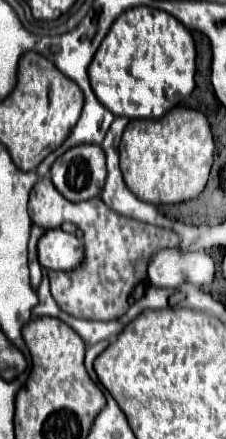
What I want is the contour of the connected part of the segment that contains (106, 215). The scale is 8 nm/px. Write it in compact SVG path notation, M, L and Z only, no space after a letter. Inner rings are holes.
M43 176L31 190L29 214L31 220L41 228L59 228L63 222L71 222L83 230L83 266L75 272L49 272L51 294L55 302L63 312L75 318L107 322L123 316L129 310L129 294L147 276L147 264L151 262L151 256L163 248L173 248L179 244L175 232L119 216L99 198L87 202L69 202L57 192L47 176Z

